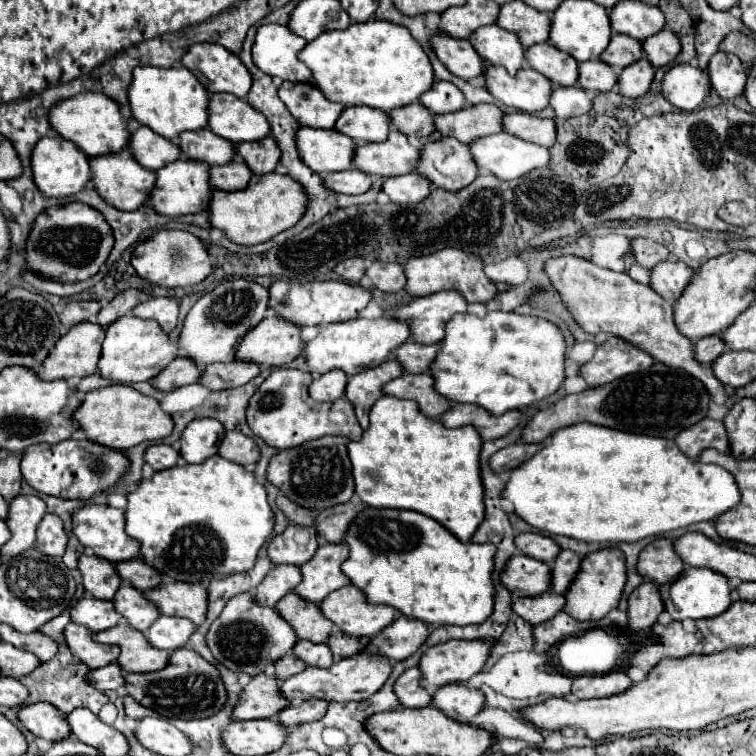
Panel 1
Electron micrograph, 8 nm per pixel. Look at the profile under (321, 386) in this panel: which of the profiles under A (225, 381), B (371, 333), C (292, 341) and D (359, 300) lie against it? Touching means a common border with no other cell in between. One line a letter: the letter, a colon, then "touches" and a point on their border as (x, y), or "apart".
A: apart
B: touches (331, 370)
C: apart
D: apart

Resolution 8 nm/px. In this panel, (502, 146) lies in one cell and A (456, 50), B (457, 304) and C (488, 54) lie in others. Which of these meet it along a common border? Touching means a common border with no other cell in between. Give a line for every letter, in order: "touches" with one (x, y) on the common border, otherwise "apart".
A: apart
B: apart
C: apart

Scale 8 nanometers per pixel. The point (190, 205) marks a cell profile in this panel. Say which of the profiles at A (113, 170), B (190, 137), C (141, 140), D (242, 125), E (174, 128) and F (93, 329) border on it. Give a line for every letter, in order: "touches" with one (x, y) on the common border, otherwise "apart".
A: touches (152, 187)
B: touches (197, 160)
C: touches (168, 164)
D: apart
E: apart
F: apart

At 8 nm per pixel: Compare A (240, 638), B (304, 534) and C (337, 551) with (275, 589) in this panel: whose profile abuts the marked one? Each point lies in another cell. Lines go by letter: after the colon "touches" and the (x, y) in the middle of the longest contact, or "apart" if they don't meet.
A: touches (262, 604)
B: touches (288, 564)
C: touches (300, 581)

